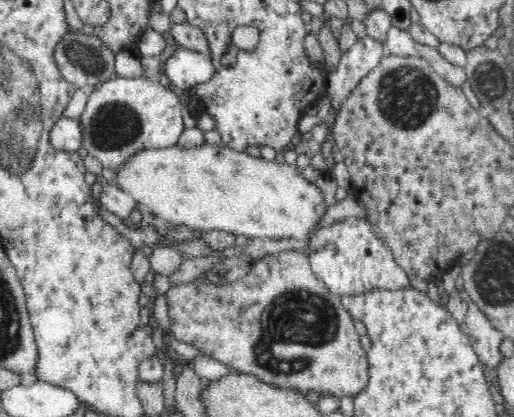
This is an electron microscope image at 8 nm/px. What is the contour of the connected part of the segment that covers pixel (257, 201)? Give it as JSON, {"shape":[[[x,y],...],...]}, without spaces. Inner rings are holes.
{"shape":[[[203,144],[195,148],[173,146],[138,151],[117,170],[115,184],[131,195],[136,202],[144,204],[152,213],[173,224],[187,225],[204,233],[221,230],[248,239],[301,240],[317,229],[328,207],[323,191],[315,182],[307,181],[296,165],[251,157],[246,152],[235,151],[223,145]]]}

